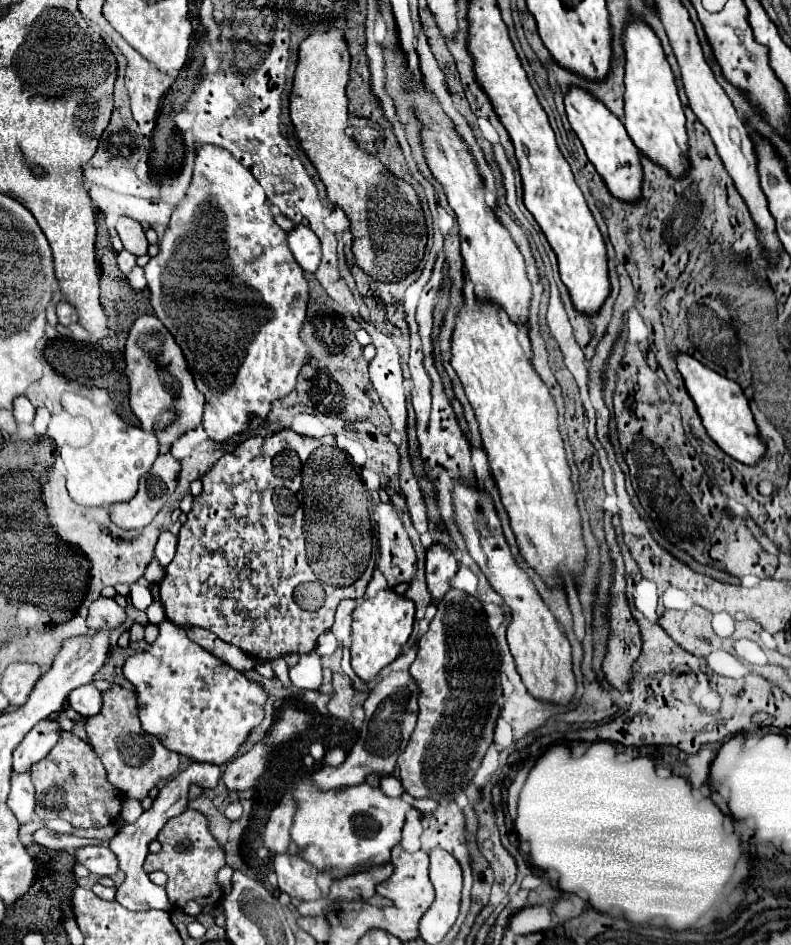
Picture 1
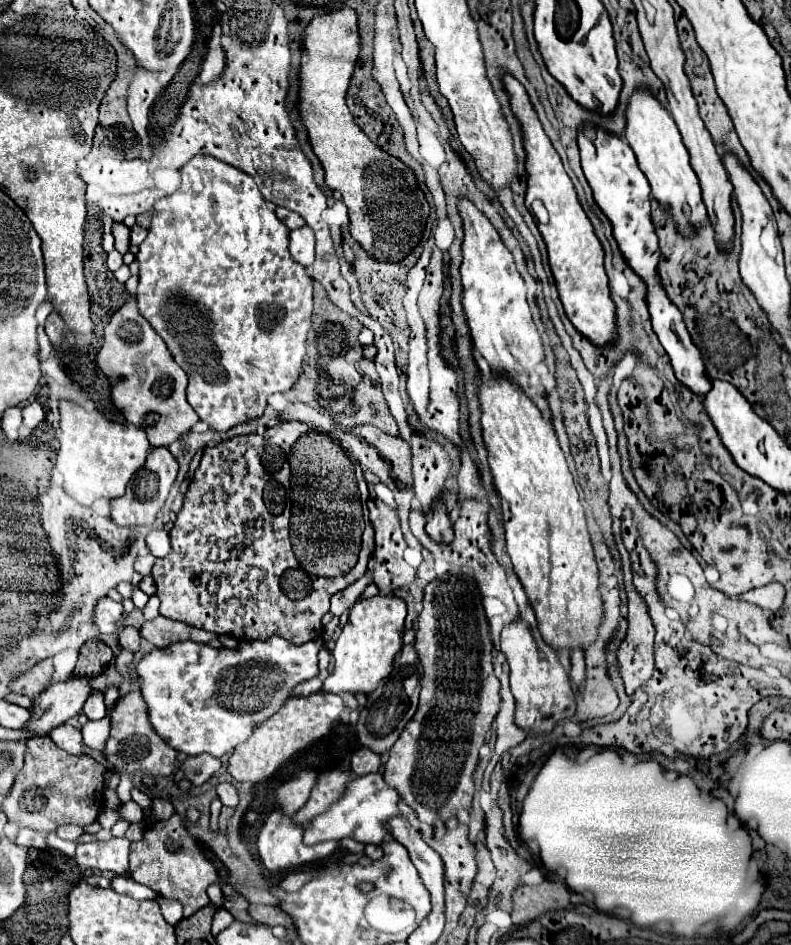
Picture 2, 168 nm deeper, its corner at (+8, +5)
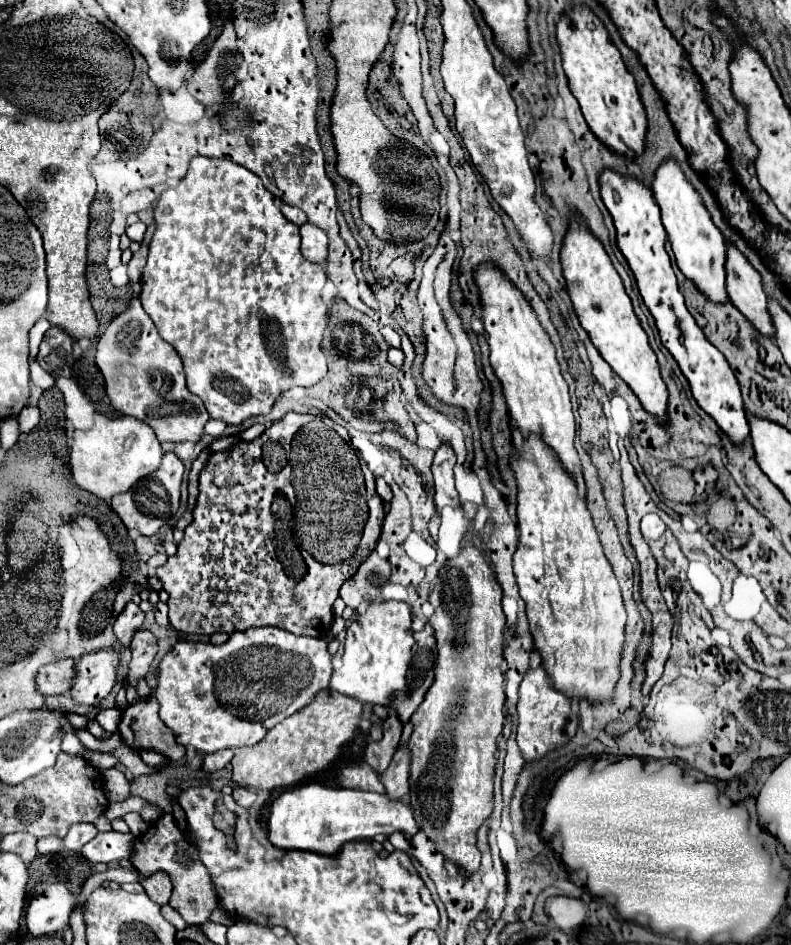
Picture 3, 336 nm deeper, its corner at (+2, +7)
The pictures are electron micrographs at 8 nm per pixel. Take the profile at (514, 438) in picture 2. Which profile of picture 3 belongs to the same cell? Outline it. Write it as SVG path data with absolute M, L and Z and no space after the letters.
M520 440L518 444L512 442L512 456L510 456L510 468L514 470L514 478L518 484L518 548L514 552L514 574L516 574L516 582L520 588L520 596L526 602L526 614L530 620L530 634L534 638L534 646L538 648L540 656L542 656L542 666L548 672L548 676L552 678L554 688L560 688L560 692L578 698L586 698L590 702L594 700L610 700L612 692L614 692L614 684L618 680L618 662L620 662L620 652L622 652L622 644L624 644L624 624L626 624L626 610L622 604L622 596L620 596L620 588L616 582L616 576L612 572L610 562L606 560L604 552L602 552L602 544L598 540L596 528L592 524L592 516L586 508L584 498L580 496L578 484L574 484L574 480L570 480L570 476L566 476L566 472L562 472L562 464L558 464L558 456L554 456L554 452L550 452L550 448L546 448L546 444L542 444L542 440Z

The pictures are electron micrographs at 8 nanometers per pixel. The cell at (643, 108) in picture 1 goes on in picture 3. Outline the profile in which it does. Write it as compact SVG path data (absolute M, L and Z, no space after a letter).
M668 156L662 160L662 164L656 168L652 192L656 196L656 202L662 212L662 224L668 232L668 240L672 244L672 252L676 256L678 268L684 272L686 278L690 278L696 288L706 294L714 302L728 302L726 294L726 272L724 272L724 260L726 260L726 246L724 236L712 222L712 216L708 208L702 202L702 196L698 190L690 184L684 170L680 168L678 160Z

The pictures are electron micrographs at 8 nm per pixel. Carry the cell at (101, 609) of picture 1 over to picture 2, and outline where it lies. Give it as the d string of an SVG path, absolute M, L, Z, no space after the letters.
M104 598L98 602L94 622L100 628L100 632L112 634L112 632L124 628L124 620L126 620L126 612L120 602L114 602L110 598Z

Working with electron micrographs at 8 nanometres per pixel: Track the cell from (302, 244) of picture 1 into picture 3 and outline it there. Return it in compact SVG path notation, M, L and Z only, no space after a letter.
M306 222L300 226L300 236L302 236L302 256L310 262L324 262L328 254L326 232Z

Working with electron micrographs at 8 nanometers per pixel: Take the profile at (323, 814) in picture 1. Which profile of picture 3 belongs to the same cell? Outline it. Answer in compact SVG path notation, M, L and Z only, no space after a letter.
M398 748L390 766L386 772L380 774L380 782L386 788L386 794L390 800L400 800L404 794L408 794L408 764L410 764L410 752L408 748Z

